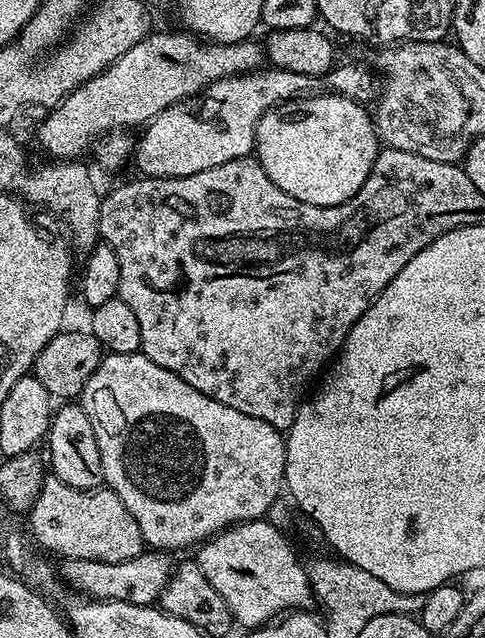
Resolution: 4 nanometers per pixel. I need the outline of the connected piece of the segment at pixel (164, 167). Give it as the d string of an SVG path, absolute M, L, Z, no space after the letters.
M337 64L323 77L307 77L289 69L264 67L254 73L218 79L194 97L166 107L148 122L134 145L134 165L145 177L185 177L234 159L249 156L256 148L256 128L266 111L301 95L325 89L351 101L372 103L378 97L378 77L364 65Z

